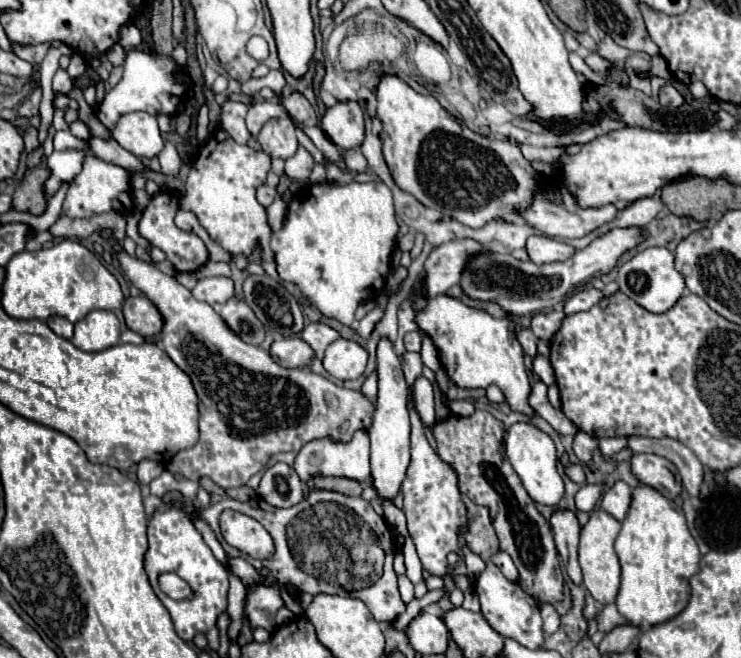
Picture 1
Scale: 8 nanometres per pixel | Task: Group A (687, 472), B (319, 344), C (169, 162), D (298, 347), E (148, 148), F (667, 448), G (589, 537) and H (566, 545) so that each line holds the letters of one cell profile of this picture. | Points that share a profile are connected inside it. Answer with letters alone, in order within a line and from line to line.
A F
B
C
D
E
G
H

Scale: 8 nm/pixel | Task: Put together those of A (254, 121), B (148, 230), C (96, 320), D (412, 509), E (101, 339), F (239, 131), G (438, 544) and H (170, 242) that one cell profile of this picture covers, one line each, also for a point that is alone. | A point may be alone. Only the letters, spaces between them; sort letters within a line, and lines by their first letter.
A
B H
C E
D G
F

